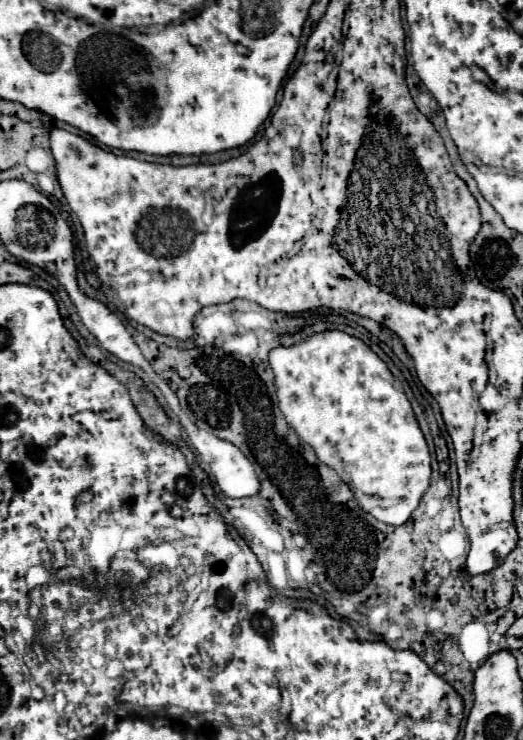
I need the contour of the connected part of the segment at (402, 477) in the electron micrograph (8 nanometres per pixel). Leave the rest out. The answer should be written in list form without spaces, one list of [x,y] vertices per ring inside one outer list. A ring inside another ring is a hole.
[[[325,331],[325,333],[317,333],[317,335],[311,335],[307,341],[299,343],[299,345],[293,345],[293,347],[277,347],[269,353],[269,363],[273,367],[273,373],[275,373],[275,387],[277,387],[277,397],[279,397],[279,409],[283,411],[287,423],[297,431],[297,435],[301,437],[303,443],[311,445],[317,453],[317,457],[329,465],[331,469],[337,471],[337,475],[351,487],[357,503],[361,505],[363,511],[371,513],[375,519],[383,521],[383,523],[389,523],[389,525],[403,525],[411,513],[415,511],[415,507],[419,505],[421,501],[421,495],[427,491],[429,487],[429,477],[431,477],[431,457],[429,457],[429,449],[427,449],[427,443],[423,439],[423,433],[417,425],[417,419],[413,415],[413,409],[411,409],[411,403],[409,399],[405,397],[405,393],[401,389],[395,389],[395,379],[391,375],[391,371],[387,369],[387,365],[357,337],[353,335],[347,335],[343,331]]]

